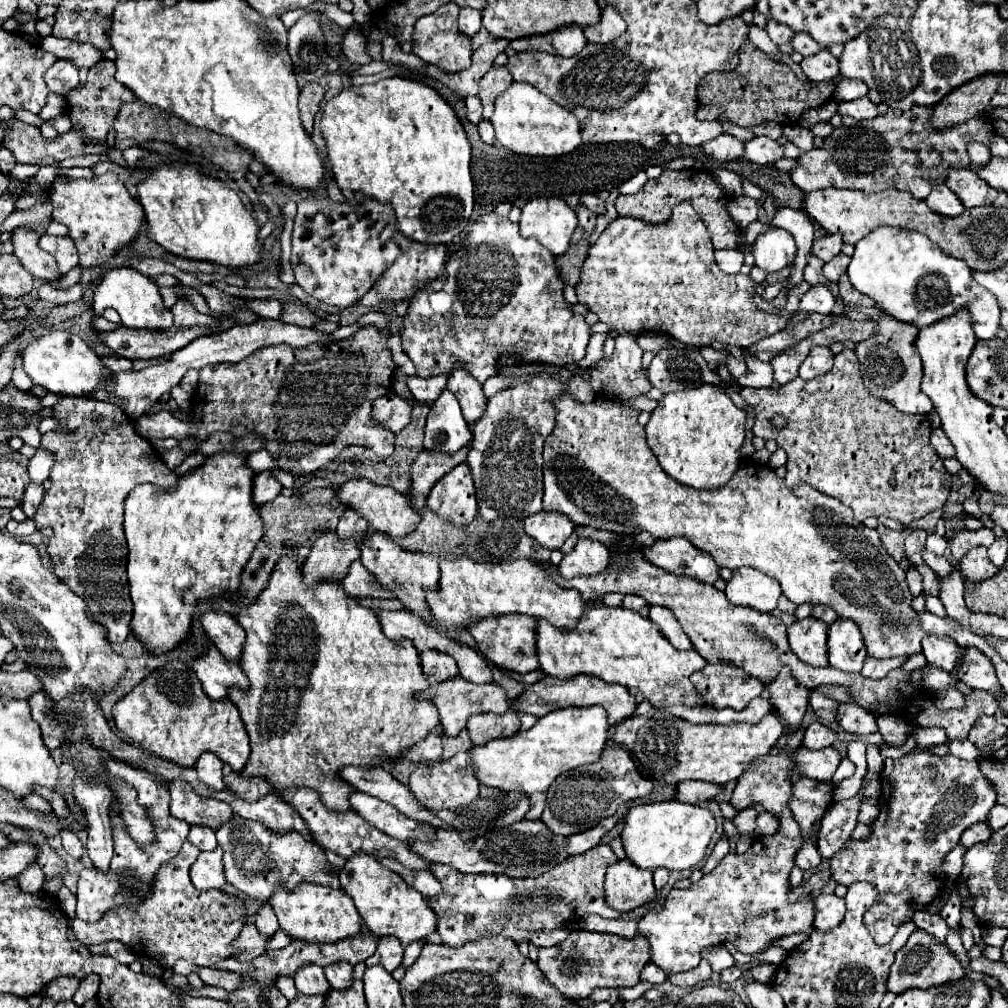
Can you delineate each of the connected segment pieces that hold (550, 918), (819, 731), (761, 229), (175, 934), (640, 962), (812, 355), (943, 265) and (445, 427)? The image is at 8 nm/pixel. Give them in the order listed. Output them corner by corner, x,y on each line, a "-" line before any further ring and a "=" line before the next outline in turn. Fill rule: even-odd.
599,844
537,878
513,880
493,874
475,876
461,874
445,864
433,864
433,874
443,886
443,892
429,900
429,906
437,914
437,932
449,946
461,946
489,934
501,934
521,944
531,940
531,934
537,930
551,932
589,914
598,914
606,919
621,918
628,913
619,913
605,902
605,874
615,862
617,856
613,850
607,844
=
813,722
807,730
805,730
805,738
803,738
803,746
809,748
809,750
821,750
821,748
827,748
835,742
835,730
819,724
819,722
=
755,221
749,224
749,226
745,230
747,244
753,244
753,242
760,234
768,231
772,227
773,225
761,224
760,221
=
185,842
179,854
157,872
153,890
139,906
113,908
103,916
103,920
93,924
79,918
71,920
77,940
87,946
119,940
135,954
165,960
169,966
173,966
179,958
197,966
209,966
213,962
231,958
231,942
243,928
243,914
247,912
247,906
237,898
223,894
221,890
197,890
189,880
189,868
197,856
199,848
191,842
=
569,932
569,936
551,948
539,948
537,966
545,974
545,978
569,1000
587,998
593,988
617,988
617,986
635,986
639,982
639,974
649,962
649,942
643,936
635,936
633,940
615,936
615,934
599,934
599,932
=
813,346
805,362
801,364
799,376
803,380
813,380
821,374
827,374
833,368
833,352
829,346
=
877,228
873,230
869,236
865,236
863,240
859,240
855,244
855,254
851,256
851,264
847,268
849,280
851,284
863,292
865,296
873,298
873,302
887,312
889,316
893,316
899,322
905,324
913,324
917,328
925,328
933,322
939,322
947,316
953,316
959,310
969,310
971,314
971,322
973,322
973,332
977,334
977,338
995,338
997,330
999,330
999,304
997,298
981,288
973,276
969,266
963,260
957,260
953,256
947,256
943,250
939,250
927,236
919,234
919,232
905,232
901,228
=
445,390
431,406
425,426
425,450
455,454
473,440
471,428
465,422
457,398

